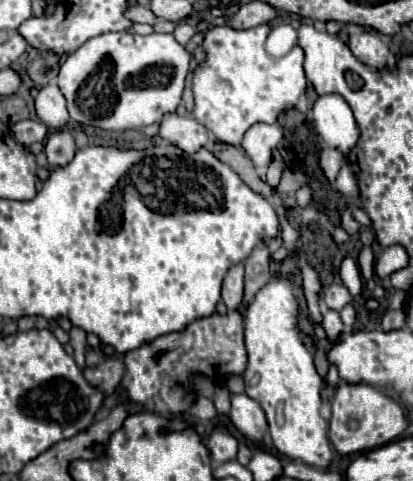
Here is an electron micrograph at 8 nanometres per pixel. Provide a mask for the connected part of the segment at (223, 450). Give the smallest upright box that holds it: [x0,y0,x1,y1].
[207,427,237,461]

